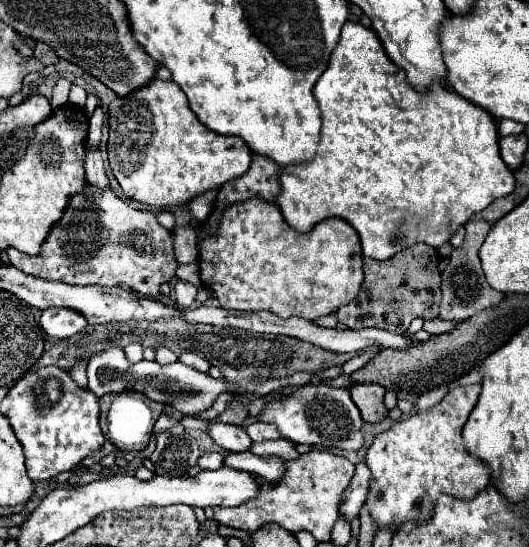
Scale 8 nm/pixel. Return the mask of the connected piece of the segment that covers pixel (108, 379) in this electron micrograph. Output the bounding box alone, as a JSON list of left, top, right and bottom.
[87,347,237,417]

